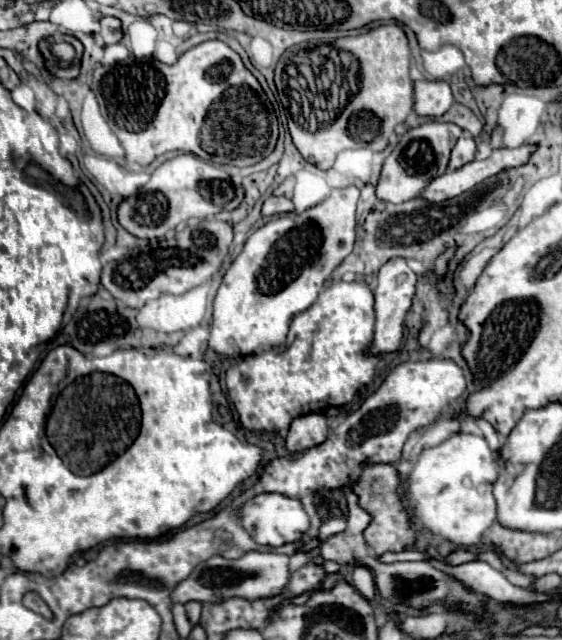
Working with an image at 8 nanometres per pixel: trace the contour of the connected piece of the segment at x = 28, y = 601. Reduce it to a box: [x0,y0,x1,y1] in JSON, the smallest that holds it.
[23,592,53,619]

